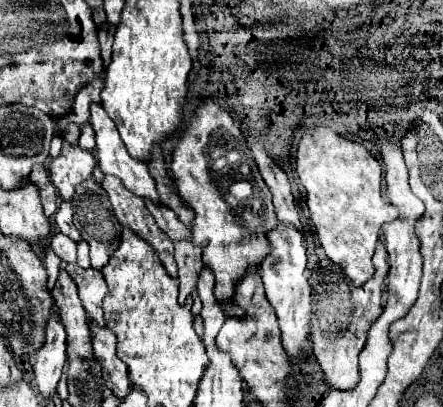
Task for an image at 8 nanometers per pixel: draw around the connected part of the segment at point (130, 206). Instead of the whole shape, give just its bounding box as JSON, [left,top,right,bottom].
[103,176,177,278]

